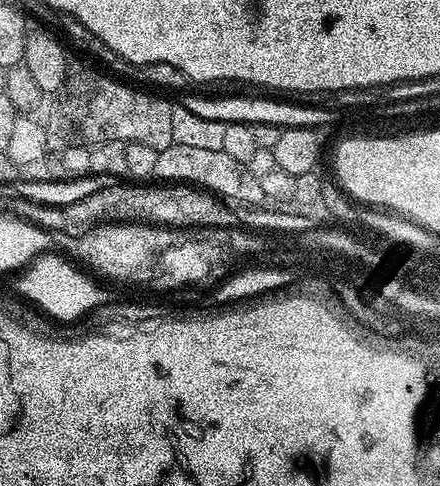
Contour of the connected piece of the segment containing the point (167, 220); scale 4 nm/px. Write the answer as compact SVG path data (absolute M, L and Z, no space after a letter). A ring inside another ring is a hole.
M116 182L77 202L77 208L65 212L65 224L81 224L91 230L98 224L162 225L166 228L210 228L229 230L235 224L235 212L213 193L196 186L176 182Z

